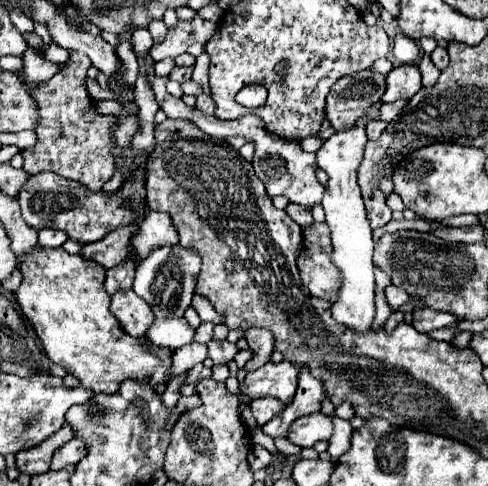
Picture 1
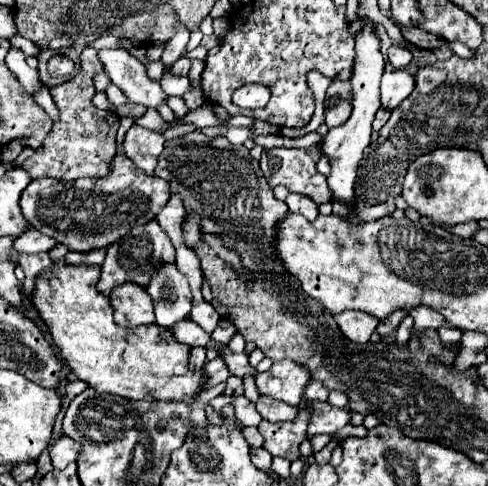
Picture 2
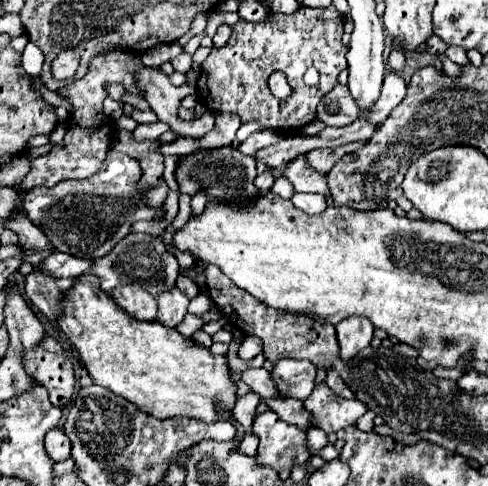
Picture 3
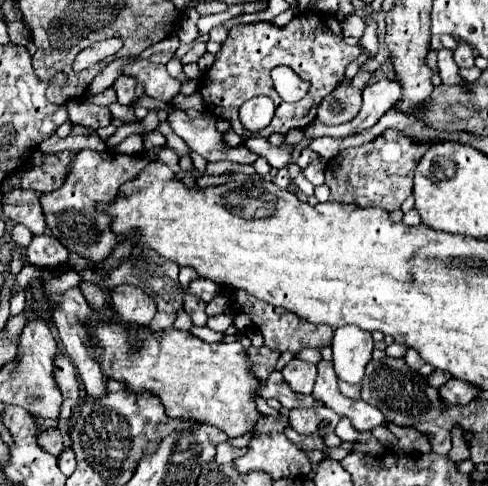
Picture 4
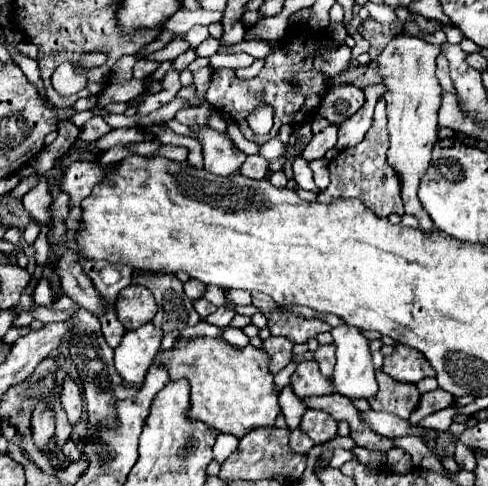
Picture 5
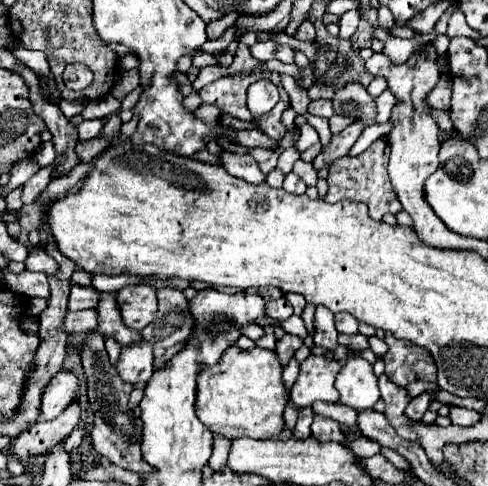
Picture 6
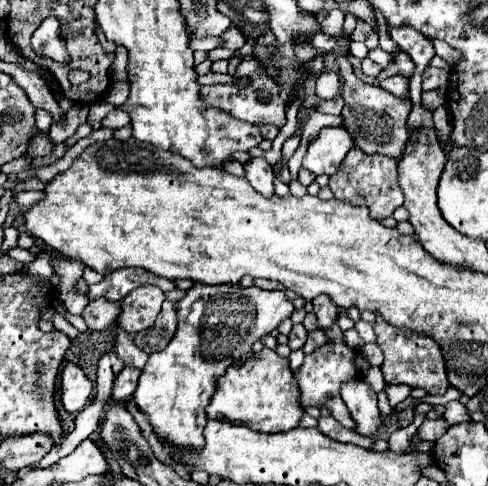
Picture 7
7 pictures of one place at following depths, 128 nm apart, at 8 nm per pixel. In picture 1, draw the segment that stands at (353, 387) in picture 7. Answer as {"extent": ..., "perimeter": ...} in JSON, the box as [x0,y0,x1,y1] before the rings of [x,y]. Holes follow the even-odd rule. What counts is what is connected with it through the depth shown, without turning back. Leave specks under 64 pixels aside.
{"extent":[316,118,374,332],"perimeter":[[[360,118],[352,130],[336,132],[332,138],[328,138],[316,154],[318,168],[322,168],[330,176],[324,190],[322,206],[326,212],[326,224],[330,228],[330,238],[334,248],[330,258],[342,276],[340,296],[332,304],[332,316],[338,324],[354,328],[358,332],[368,330],[374,320],[374,264],[372,264],[374,242],[372,242],[372,228],[368,224],[364,202],[356,182],[356,168],[362,162],[366,140],[368,140],[366,120]]]}

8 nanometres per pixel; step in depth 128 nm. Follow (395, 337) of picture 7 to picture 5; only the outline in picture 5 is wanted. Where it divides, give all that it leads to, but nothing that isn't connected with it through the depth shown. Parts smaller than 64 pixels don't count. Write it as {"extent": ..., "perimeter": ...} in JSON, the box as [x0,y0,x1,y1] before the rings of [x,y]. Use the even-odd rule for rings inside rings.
{"extent":[382,344,436,382],"perimeter":[[[396,344],[394,354],[384,358],[382,370],[392,378],[404,380],[404,382],[418,382],[426,376],[436,376],[428,360],[418,350],[404,344]]]}

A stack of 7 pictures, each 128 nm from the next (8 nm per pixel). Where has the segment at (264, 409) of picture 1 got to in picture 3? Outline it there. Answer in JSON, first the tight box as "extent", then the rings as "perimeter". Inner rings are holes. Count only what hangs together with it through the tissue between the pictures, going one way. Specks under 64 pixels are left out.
{"extent":[264,398,308,428],"perimeter":[[[268,398],[264,400],[272,412],[276,412],[284,422],[294,424],[298,428],[308,428],[308,412],[304,412],[304,406],[300,400],[292,398]]]}

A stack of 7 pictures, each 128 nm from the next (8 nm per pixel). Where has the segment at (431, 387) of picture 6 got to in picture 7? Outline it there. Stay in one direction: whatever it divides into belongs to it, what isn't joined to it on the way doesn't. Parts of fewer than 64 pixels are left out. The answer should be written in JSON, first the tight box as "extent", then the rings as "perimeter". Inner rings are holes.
{"extent":[386,384,412,408],"perimeter":[[[406,384],[388,386],[388,388],[386,388],[386,394],[388,394],[388,398],[390,398],[390,406],[396,408],[396,404],[400,404],[402,400],[406,400],[406,398],[410,396],[410,392],[412,392],[412,388],[406,386]]]}

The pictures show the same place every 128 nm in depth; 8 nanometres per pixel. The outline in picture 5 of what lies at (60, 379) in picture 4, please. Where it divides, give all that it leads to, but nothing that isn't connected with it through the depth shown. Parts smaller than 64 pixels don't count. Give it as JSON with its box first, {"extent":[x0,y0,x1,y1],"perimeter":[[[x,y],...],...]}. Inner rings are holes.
{"extent":[62,376,84,424],"perimeter":[[[64,376],[62,392],[64,392],[64,410],[68,414],[68,422],[76,424],[80,420],[82,404],[84,404],[82,402],[82,390],[80,390],[80,386],[70,376]]]}

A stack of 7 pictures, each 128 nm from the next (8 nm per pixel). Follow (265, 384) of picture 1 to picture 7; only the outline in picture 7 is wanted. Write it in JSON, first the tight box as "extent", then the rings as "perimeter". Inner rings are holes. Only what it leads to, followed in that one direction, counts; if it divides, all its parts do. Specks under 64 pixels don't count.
{"extent":[294,324,360,428],"perimeter":[[[334,324],[332,328],[328,328],[326,332],[332,338],[332,344],[326,344],[318,350],[314,350],[312,354],[308,354],[304,358],[304,364],[300,366],[300,370],[294,374],[298,388],[300,388],[300,406],[308,408],[308,406],[326,406],[332,414],[334,420],[338,420],[344,428],[354,428],[354,420],[350,418],[350,412],[340,396],[340,384],[348,382],[348,380],[356,380],[360,376],[360,370],[354,364],[354,350],[350,350],[344,342],[342,342],[342,330]]]}

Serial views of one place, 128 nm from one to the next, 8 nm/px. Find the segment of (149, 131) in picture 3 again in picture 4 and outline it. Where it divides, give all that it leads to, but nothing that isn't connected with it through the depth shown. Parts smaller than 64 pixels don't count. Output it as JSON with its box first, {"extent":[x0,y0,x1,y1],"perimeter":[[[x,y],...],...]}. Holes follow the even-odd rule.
{"extent":[116,134,144,154],"perimeter":[[[132,134],[124,142],[116,146],[116,152],[126,152],[126,154],[138,154],[144,148],[144,138],[142,134]]]}

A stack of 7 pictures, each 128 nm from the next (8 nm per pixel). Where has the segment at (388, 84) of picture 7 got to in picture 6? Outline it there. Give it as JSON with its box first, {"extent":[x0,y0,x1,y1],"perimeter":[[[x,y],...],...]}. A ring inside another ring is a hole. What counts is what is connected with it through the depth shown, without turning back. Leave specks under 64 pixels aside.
{"extent":[376,90,394,124],"perimeter":[[[384,90],[384,92],[376,98],[376,122],[378,122],[378,124],[388,122],[392,104],[394,104],[394,100],[392,100],[392,94],[390,94],[388,90]]]}

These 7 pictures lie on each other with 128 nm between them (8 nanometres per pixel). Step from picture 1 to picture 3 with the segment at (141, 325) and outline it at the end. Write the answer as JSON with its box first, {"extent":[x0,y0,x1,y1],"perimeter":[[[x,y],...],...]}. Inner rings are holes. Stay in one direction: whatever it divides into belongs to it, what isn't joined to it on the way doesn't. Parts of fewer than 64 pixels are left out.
{"extent":[110,284,156,320],"perimeter":[[[136,284],[116,286],[110,296],[114,302],[136,320],[156,320],[156,298]]]}

